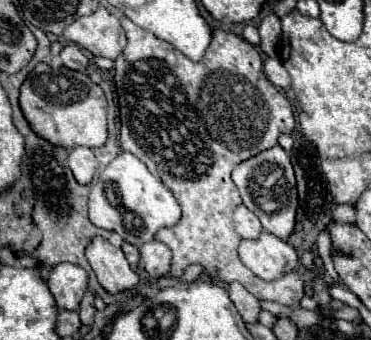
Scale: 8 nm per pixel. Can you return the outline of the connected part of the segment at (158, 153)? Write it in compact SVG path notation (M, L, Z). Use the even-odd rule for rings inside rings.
M122 16L120 20L128 38L128 44L124 52L116 58L114 68L122 122L120 146L124 152L140 158L150 168L150 172L158 176L166 184L166 188L172 190L182 206L182 220L174 228L162 228L154 236L154 240L164 242L172 250L170 276L180 278L190 264L200 264L206 274L216 282L230 284L236 280L258 300L272 300L296 308L304 296L304 282L300 274L292 270L272 282L254 276L238 258L236 250L240 244L240 236L234 232L232 226L232 210L242 204L240 192L230 178L232 170L240 162L276 146L280 132L292 134L296 128L294 112L288 98L264 74L260 52L232 32L214 30L204 58L200 62L192 62L170 42L164 42L152 32L136 26L126 16Z

